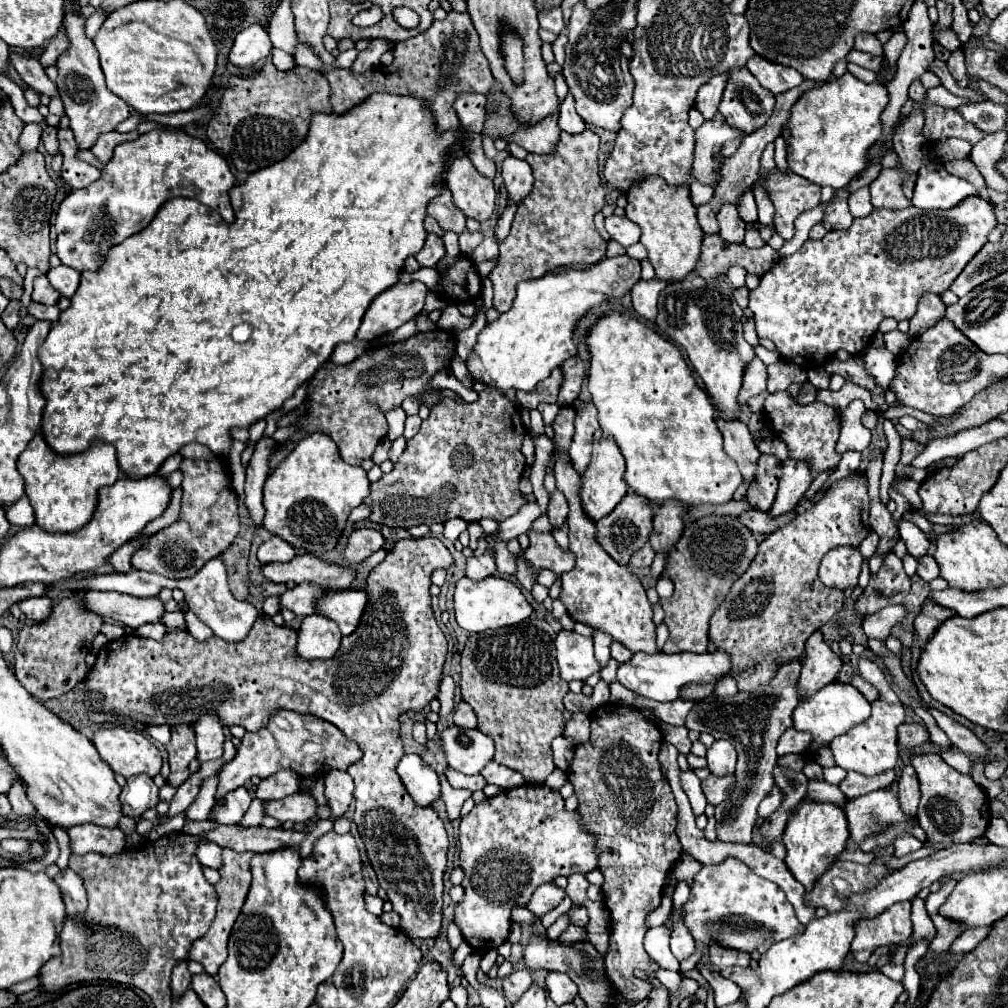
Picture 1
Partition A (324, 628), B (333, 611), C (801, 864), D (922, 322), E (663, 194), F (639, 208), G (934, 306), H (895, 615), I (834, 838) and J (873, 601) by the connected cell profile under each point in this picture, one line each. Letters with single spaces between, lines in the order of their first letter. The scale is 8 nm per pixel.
A
B
C I
D G
E F
H
J

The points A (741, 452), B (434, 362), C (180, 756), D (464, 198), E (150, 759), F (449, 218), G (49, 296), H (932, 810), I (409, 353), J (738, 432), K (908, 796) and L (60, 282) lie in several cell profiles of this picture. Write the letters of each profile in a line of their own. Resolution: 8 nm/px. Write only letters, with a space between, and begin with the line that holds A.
A J
B I
C
D
E
F
G
H
K
L

